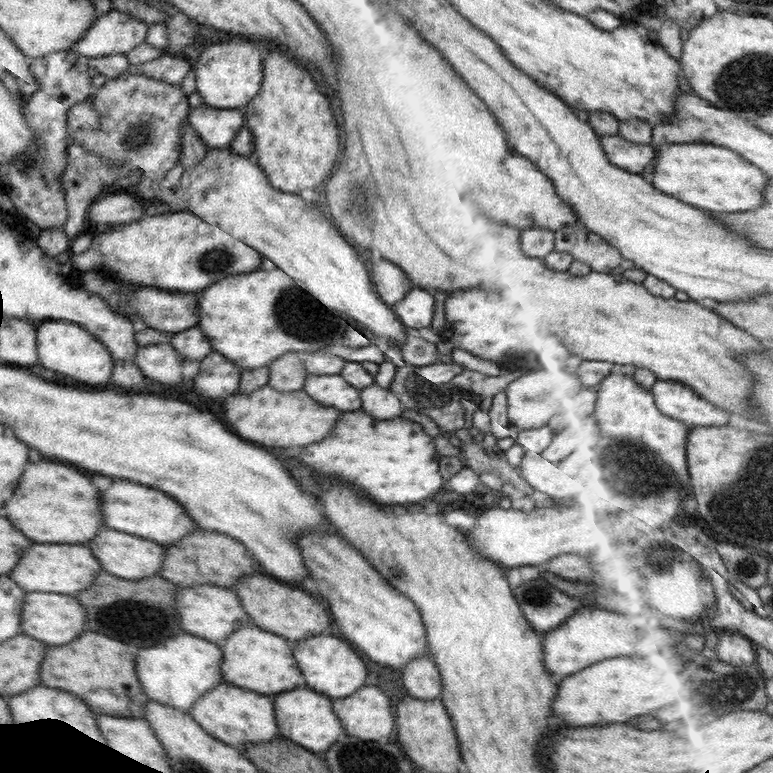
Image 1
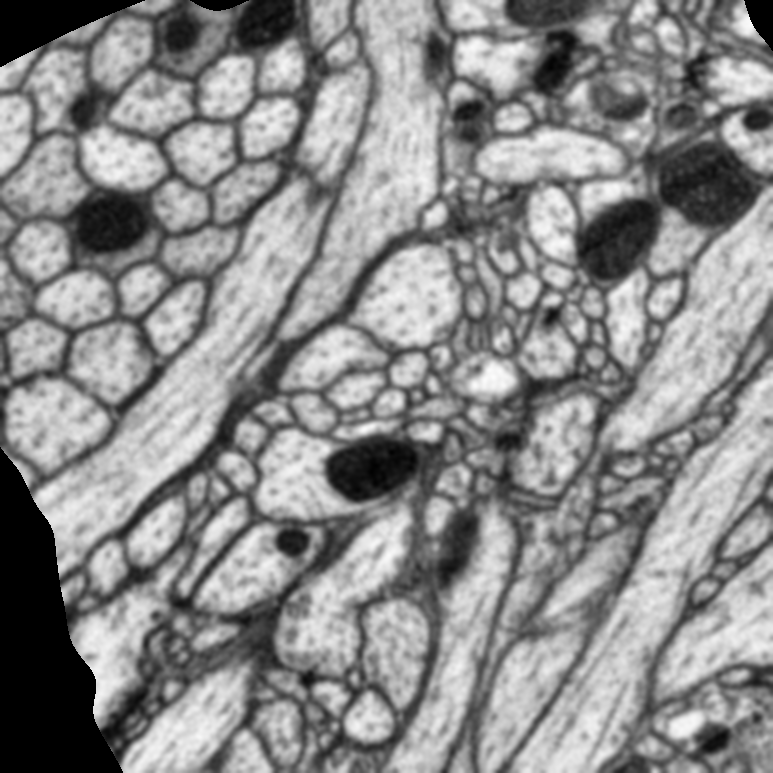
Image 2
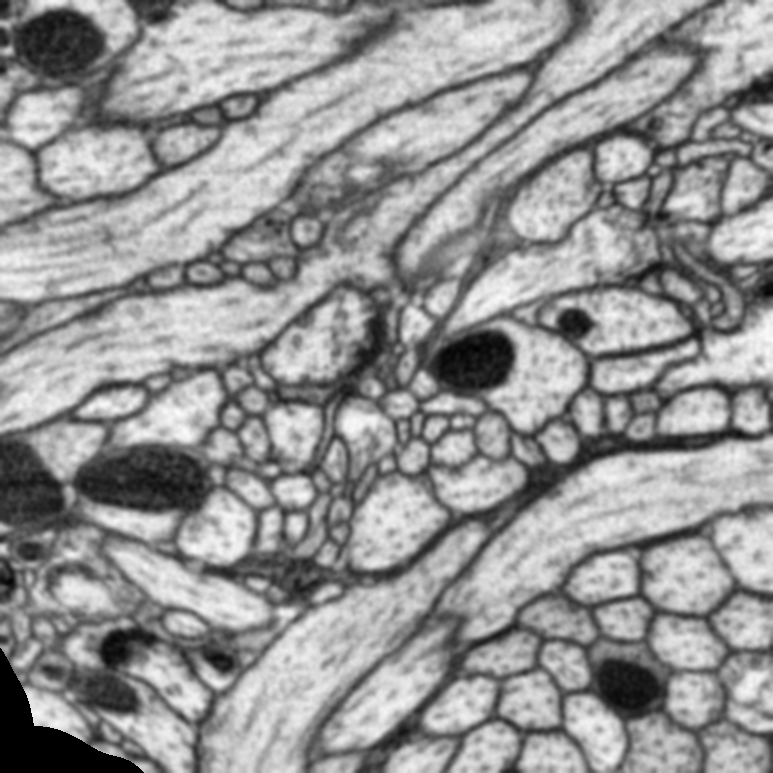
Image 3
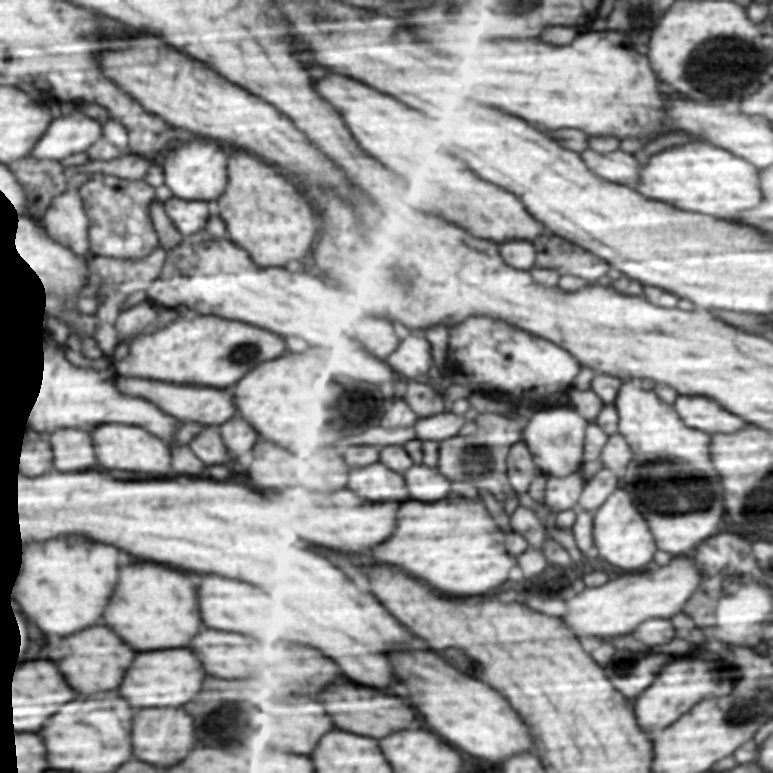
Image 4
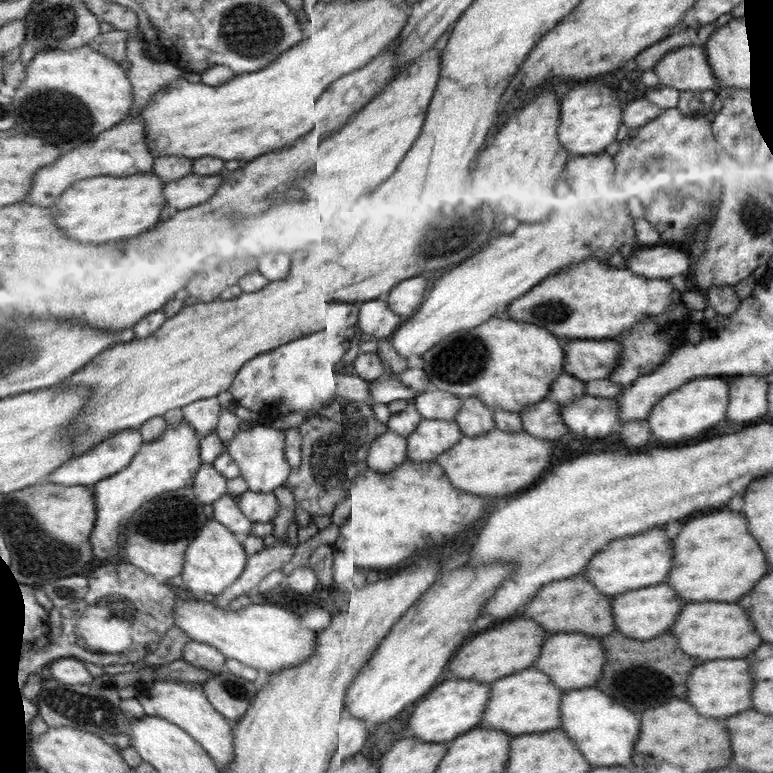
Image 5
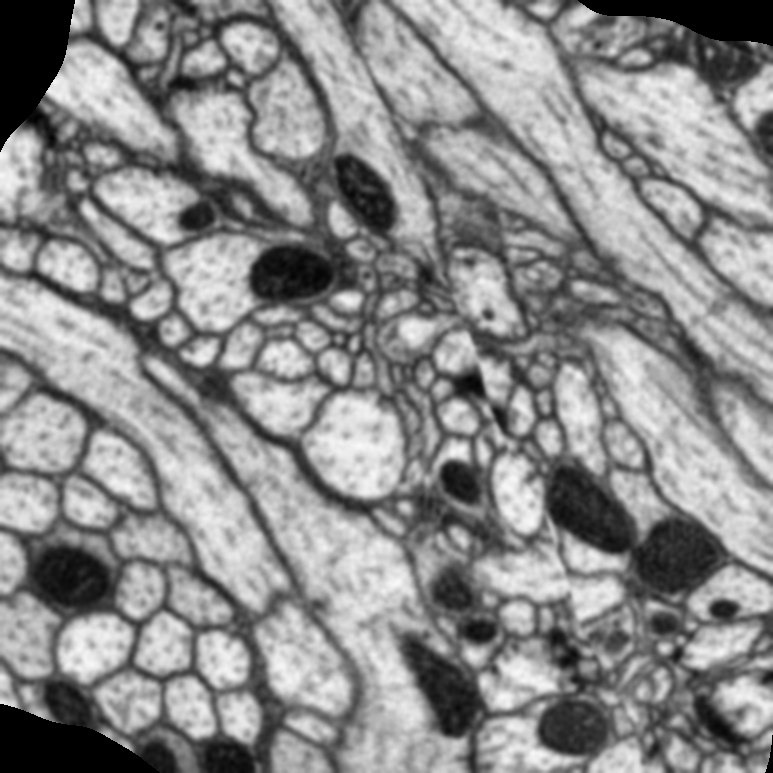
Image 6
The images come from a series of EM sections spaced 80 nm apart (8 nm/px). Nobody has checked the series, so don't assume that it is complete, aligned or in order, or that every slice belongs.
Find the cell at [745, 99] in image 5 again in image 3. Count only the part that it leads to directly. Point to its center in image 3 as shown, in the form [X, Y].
[772, 154]

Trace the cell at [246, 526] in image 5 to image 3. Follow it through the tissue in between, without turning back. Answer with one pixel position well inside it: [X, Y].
[250, 487]

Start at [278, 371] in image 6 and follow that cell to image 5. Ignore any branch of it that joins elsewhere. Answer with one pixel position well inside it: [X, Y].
[431, 438]

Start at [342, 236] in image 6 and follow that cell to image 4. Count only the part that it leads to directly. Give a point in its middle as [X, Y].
[378, 337]

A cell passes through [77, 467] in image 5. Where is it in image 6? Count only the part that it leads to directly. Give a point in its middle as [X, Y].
[623, 445]

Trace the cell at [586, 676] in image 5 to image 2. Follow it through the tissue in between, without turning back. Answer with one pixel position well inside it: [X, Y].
[177, 206]

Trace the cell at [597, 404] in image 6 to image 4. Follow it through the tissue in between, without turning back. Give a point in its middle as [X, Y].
[649, 426]

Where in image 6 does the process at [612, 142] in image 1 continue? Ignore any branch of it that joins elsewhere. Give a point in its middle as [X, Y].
[679, 209]

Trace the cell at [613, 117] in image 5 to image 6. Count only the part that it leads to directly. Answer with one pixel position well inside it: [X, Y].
[251, 47]

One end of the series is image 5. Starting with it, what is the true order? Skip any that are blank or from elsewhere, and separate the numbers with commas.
5, 1, 4, 3, 2, 6

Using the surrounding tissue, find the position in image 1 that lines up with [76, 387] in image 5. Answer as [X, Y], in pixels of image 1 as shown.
[728, 339]

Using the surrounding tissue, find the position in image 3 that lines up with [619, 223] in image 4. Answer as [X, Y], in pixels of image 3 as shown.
[196, 200]

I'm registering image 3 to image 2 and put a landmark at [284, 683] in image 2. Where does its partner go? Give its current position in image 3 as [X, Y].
[669, 223]

